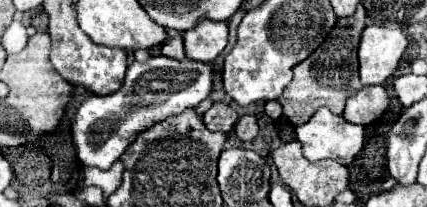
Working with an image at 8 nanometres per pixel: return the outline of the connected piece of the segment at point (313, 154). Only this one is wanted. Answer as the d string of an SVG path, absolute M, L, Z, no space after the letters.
M320 108L306 124L296 126L296 138L302 142L302 152L310 162L332 158L340 164L350 164L364 146L364 126L346 122L342 116L332 114L328 108Z

